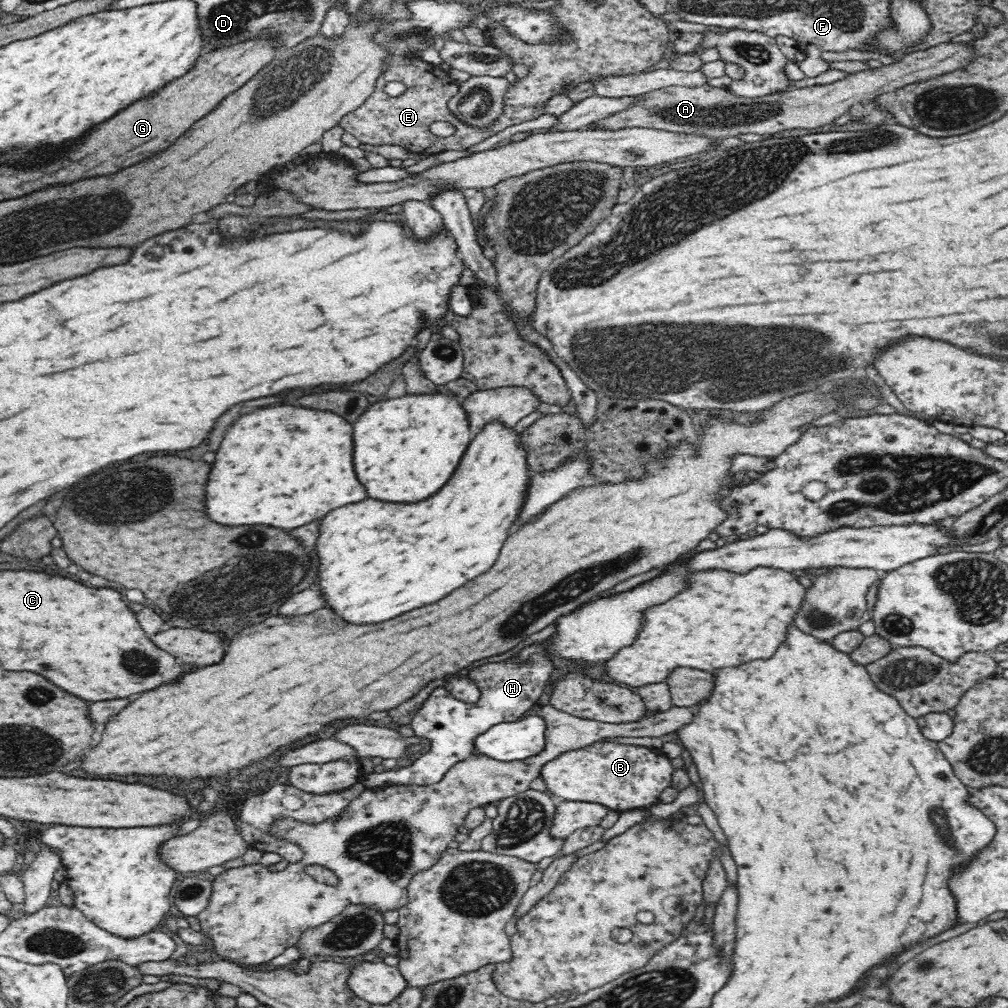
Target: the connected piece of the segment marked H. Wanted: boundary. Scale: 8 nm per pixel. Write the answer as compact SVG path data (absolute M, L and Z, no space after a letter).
M532 644L505 661L487 663L470 670L468 675L481 692L478 702L463 703L454 699L444 686L436 688L429 694L408 725L410 733L432 741L430 750L423 756L416 756L400 769L388 770L382 774L364 774L363 785L366 789L373 789L385 785L422 786L440 782L454 764L476 754L474 742L480 734L488 732L495 724L520 720L524 712L530 710L542 696L550 672L552 672L552 659L544 655L542 645Z

